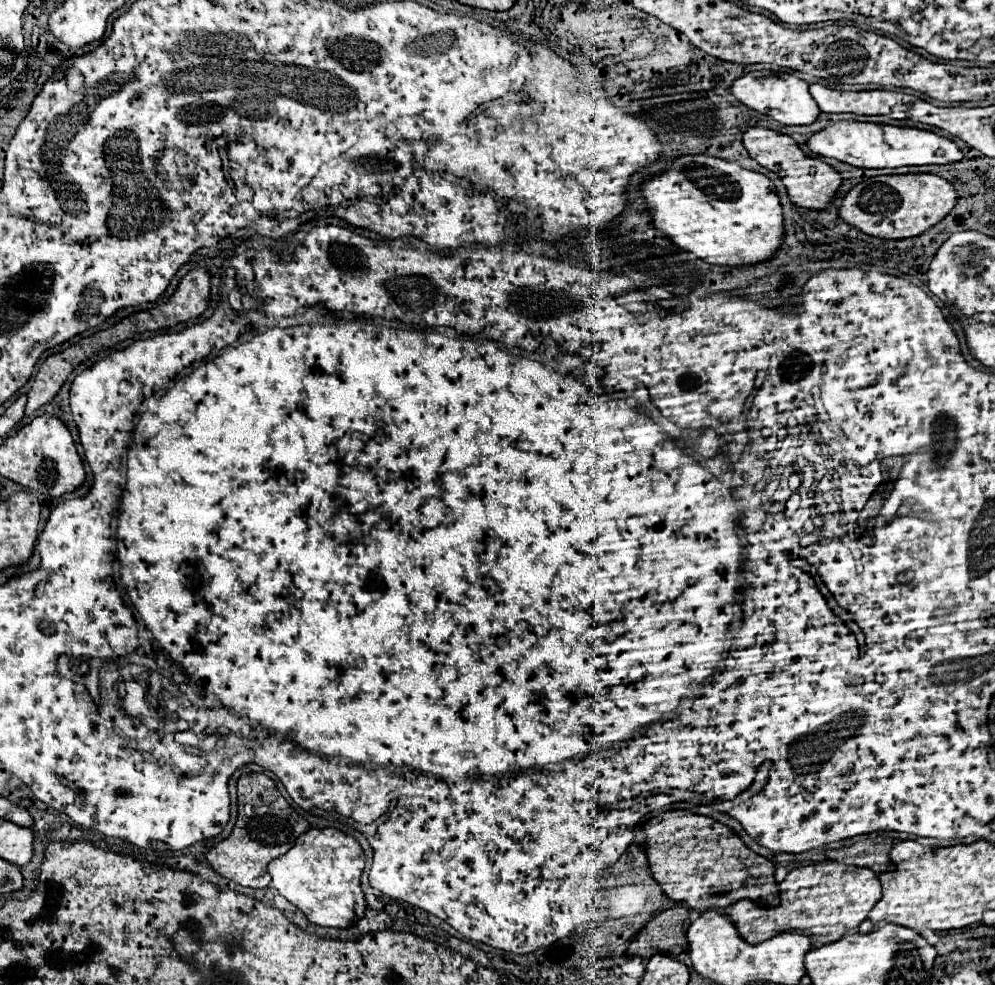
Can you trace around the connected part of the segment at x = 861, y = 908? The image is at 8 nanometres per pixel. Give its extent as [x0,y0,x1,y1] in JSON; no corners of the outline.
[724,864,880,944]

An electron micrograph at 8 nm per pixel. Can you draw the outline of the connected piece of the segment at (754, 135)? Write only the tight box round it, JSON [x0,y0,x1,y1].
[744,128,842,210]

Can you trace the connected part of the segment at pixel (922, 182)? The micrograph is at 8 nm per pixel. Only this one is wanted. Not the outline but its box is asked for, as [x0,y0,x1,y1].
[840,174,956,238]

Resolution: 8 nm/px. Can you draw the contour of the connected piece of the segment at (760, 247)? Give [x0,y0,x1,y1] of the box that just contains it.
[642,154,784,266]

